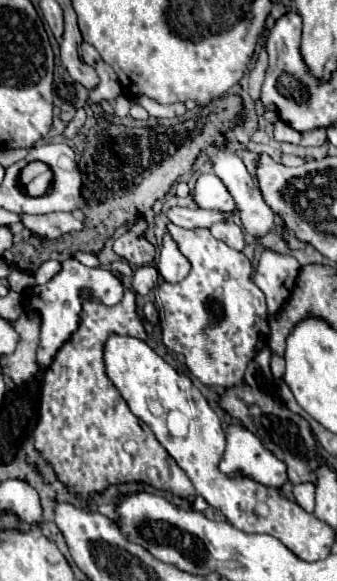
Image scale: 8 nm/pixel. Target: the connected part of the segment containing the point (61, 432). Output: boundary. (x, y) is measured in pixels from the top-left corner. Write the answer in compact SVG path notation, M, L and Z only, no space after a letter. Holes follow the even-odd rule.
M126 290L116 306L106 306L84 294L78 330L56 352L52 364L46 368L34 444L44 460L52 464L56 478L62 480L70 492L88 496L92 492L102 492L108 484L136 480L192 500L192 482L178 468L166 448L156 442L144 422L132 414L122 394L104 372L104 344L112 334L146 340L146 330L136 314L136 294ZM126 438L140 440L126 452Z

